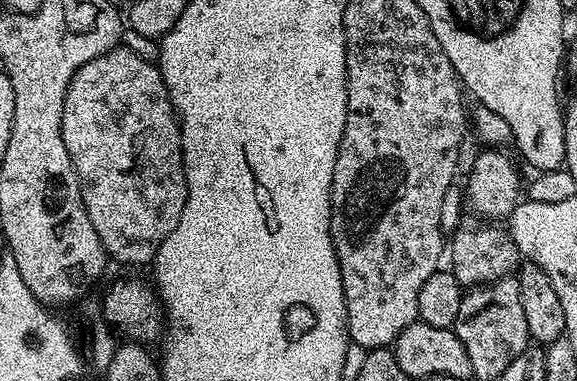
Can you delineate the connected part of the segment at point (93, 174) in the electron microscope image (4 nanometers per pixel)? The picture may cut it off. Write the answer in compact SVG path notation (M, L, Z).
M116 46L105 54L85 62L73 74L69 82L69 90L65 94L63 113L61 114L61 138L65 142L65 150L71 159L71 165L75 171L75 177L81 190L81 198L85 210L89 214L89 222L93 222L93 230L97 230L97 238L101 238L101 246L107 252L112 261L119 264L147 264L150 265L155 259L161 242L165 242L167 235L177 226L181 218L181 210L185 210L185 198L187 197L187 183L185 182L185 170L183 169L183 147L181 146L181 130L179 129L179 118L175 114L175 108L167 97L167 87L163 81L163 75L159 73L158 67L151 64L143 56L138 56L131 48Z

